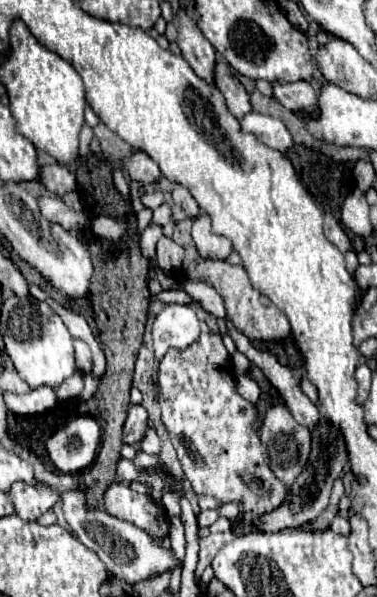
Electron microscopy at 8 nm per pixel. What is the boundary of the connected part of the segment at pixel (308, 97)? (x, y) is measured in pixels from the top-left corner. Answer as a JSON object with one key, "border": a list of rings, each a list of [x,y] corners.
{"border":[[[293,81],[293,83],[271,83],[273,97],[289,111],[313,111],[317,103],[315,89],[309,81]]]}

